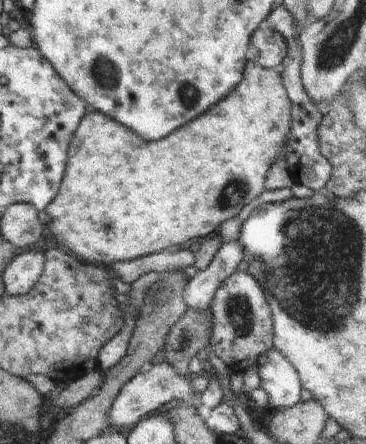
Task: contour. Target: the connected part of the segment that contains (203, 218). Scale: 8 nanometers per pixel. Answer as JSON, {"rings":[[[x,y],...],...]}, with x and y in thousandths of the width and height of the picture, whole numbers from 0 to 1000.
{"rings":[[[694,137],[672,142],[661,182],[645,191],[645,200],[634,200],[634,209],[623,218],[612,218],[612,227],[596,227],[596,236],[568,245],[568,255],[557,255],[541,268],[497,282],[492,291],[470,295],[459,309],[432,313],[432,318],[393,318],[388,309],[372,309],[372,300],[350,295],[339,282],[306,273],[301,264],[290,264],[279,255],[232,255],[197,304],[191,327],[186,327],[183,381],[169,412],[164,412],[158,437],[126,466],[139,493],[128,509],[128,529],[153,538],[158,552],[175,552],[186,568],[197,565],[197,572],[208,574],[210,581],[216,579],[219,586],[292,604],[320,588],[361,588],[377,579],[393,579],[393,574],[432,570],[470,552],[497,552],[533,534],[563,536],[577,532],[601,518],[612,498],[648,491],[664,466],[672,466],[683,453],[694,453],[724,430],[721,412],[727,412],[732,385],[743,378],[743,367],[754,363],[754,354],[765,349],[776,329],[776,313],[792,302],[795,282],[795,232],[781,212],[765,162],[749,153],[716,153],[710,146],[699,146]]]}

